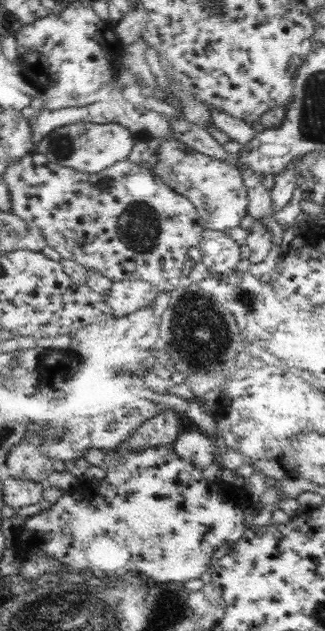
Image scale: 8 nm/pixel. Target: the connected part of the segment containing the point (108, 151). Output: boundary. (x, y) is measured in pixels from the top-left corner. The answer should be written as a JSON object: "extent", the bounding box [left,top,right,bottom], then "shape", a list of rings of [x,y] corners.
{"extent":[34,120,135,173],"shape":[[[110,120],[102,124],[73,124],[46,134],[35,144],[34,151],[45,155],[56,165],[73,168],[82,173],[98,173],[125,161],[133,148],[135,137],[129,129]]]}

